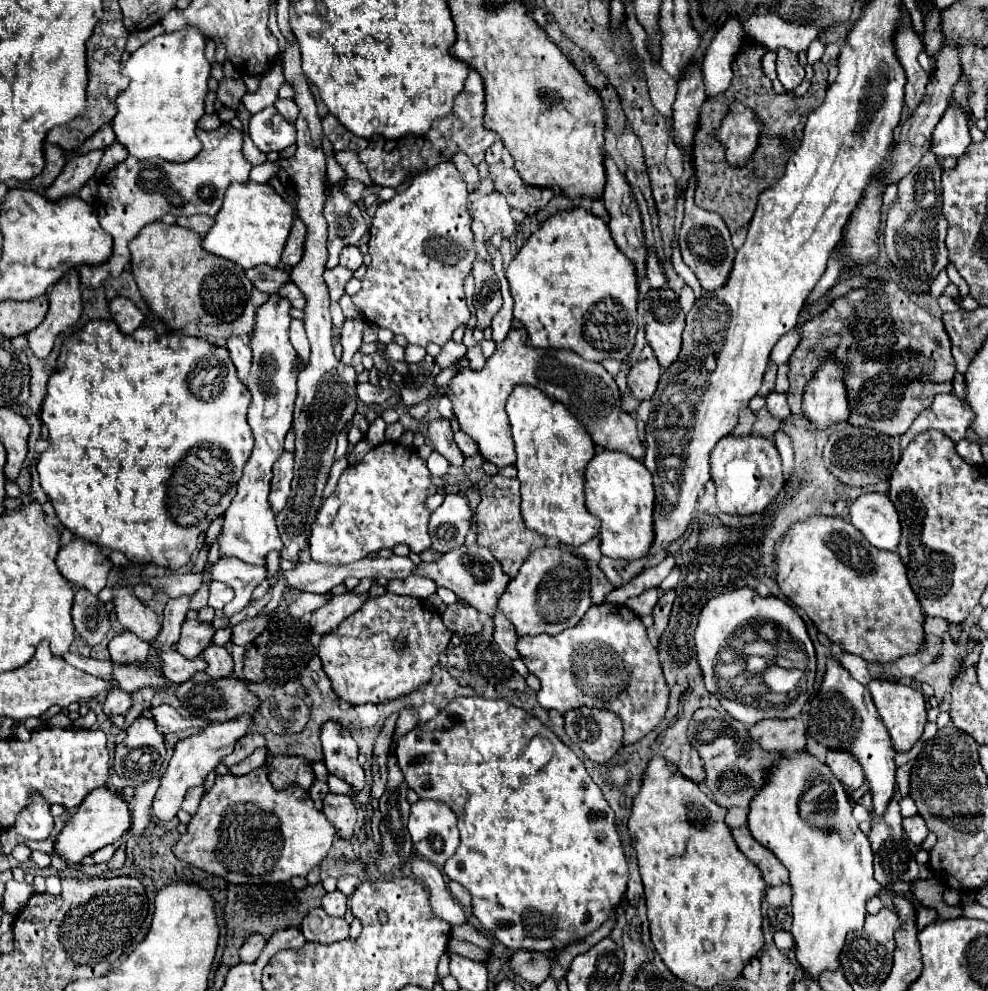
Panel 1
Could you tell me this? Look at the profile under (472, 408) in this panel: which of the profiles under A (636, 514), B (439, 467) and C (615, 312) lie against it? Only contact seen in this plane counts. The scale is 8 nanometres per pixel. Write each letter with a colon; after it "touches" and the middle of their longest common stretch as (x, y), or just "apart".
A: touches (623, 452)
B: apart
C: touches (556, 348)

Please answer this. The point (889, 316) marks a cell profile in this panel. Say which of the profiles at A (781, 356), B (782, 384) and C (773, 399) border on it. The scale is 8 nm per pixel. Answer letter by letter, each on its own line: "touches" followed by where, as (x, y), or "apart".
A: touches (799, 345)
B: touches (788, 377)
C: touches (787, 403)

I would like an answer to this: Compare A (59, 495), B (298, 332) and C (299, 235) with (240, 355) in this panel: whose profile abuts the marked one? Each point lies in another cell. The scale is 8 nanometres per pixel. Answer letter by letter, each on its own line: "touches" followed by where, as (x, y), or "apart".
A: touches (234, 365)
B: apart
C: apart

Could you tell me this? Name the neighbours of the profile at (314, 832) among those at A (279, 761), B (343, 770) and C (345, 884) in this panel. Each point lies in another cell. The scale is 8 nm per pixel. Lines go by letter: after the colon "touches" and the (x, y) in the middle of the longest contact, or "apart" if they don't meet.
A: touches (282, 788)
B: apart
C: apart

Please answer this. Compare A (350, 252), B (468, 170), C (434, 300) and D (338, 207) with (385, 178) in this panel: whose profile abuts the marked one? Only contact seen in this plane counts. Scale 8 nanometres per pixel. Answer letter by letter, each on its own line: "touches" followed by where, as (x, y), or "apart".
A: apart
B: touches (466, 155)
C: touches (429, 167)
D: apart

